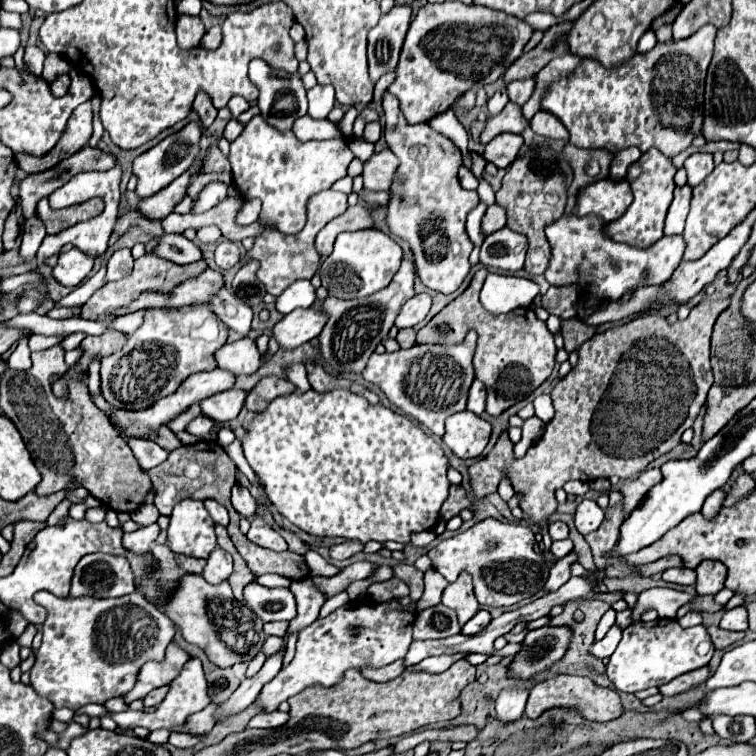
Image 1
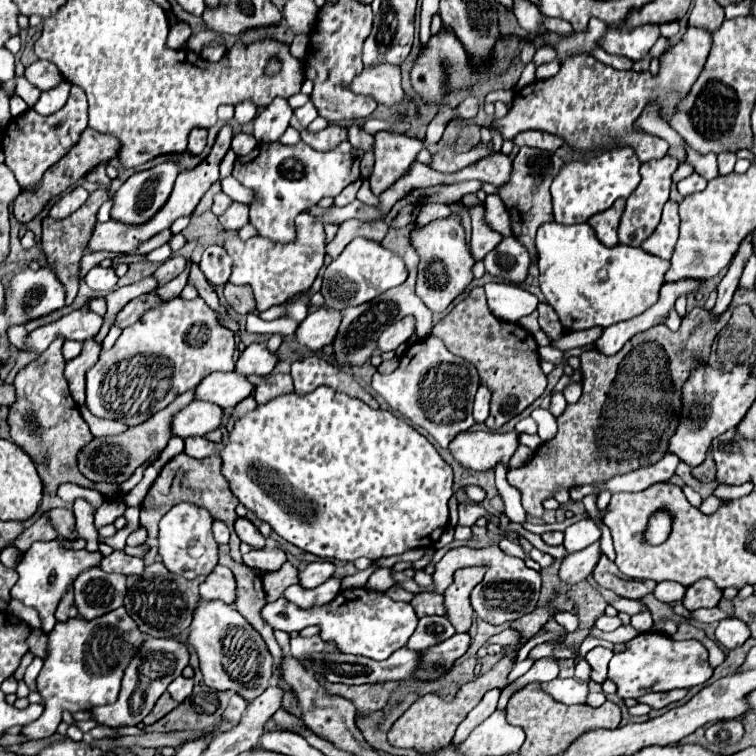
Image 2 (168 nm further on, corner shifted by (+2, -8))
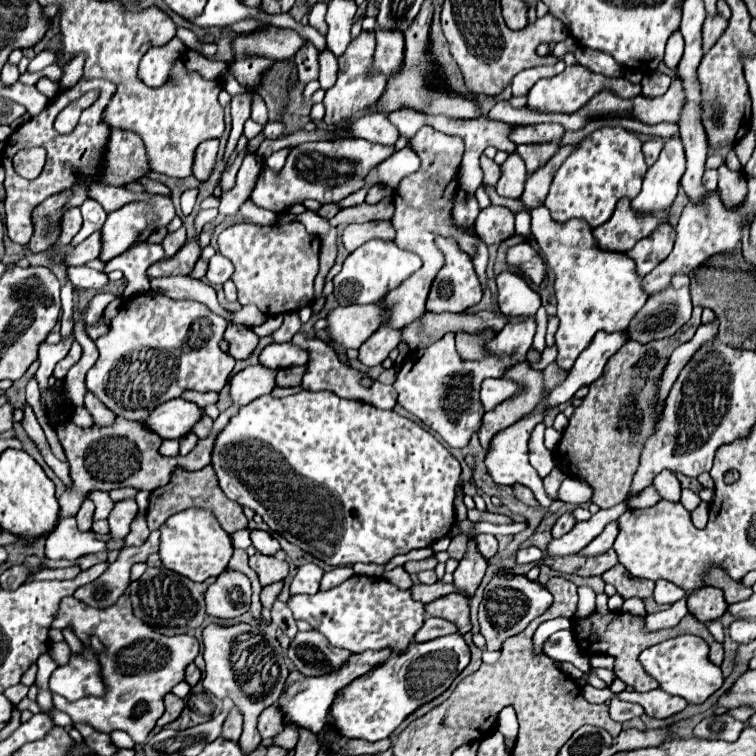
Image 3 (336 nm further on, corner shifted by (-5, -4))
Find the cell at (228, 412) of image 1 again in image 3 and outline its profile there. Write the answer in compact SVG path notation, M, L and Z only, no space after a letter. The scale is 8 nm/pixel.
M176 398L160 404L150 414L150 418L144 420L144 424L156 434L160 434L164 440L168 440L168 438L182 438L188 432L192 432L192 428L196 426L196 422L200 422L202 416L204 408L184 398Z

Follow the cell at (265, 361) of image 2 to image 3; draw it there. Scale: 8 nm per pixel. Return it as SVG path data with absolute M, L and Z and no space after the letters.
M272 342L260 352L258 360L266 368L284 370L284 368L292 368L292 366L304 366L308 362L308 354L304 350L300 350L298 346L294 346L292 342L286 342L286 344Z

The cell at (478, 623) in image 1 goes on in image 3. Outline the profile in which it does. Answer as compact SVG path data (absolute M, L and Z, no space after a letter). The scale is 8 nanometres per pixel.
M458 632L422 644L412 642L408 650L392 656L392 660L384 662L380 668L368 672L368 676L356 678L348 688L344 688L342 698L332 702L332 714L336 720L334 728L346 738L364 738L370 742L388 738L420 704L440 696L468 666L468 662L470 648Z

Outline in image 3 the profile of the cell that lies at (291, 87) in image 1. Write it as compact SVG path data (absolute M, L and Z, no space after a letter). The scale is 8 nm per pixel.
M268 122L264 126L264 136L266 138L280 138L280 136L284 136L284 130L286 130L284 122Z

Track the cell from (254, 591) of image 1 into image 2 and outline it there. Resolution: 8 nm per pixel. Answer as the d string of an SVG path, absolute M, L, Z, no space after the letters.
M351 588L341 590L329 604L299 608L297 604L279 598L275 602L265 604L263 618L271 628L283 632L299 632L307 626L319 626L319 636L323 642L333 644L343 654L359 654L371 660L385 660L395 650L403 648L417 628L415 610L407 602L395 602L383 592L373 592L367 588Z

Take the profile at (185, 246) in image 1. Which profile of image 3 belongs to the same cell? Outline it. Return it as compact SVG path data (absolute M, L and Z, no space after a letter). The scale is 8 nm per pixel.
M228 324L224 338L230 342L230 350L228 354L232 354L236 360L242 360L246 356L250 356L250 352L254 350L258 336L254 334L254 330L250 326L244 324Z

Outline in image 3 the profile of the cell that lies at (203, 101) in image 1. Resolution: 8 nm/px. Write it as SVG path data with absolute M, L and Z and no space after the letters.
M204 140L198 148L196 148L196 156L194 156L194 176L198 180L206 180L212 172L214 160L216 160L216 152L218 152L218 140Z

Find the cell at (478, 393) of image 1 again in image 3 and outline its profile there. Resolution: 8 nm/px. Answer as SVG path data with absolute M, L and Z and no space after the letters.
M488 378L488 380L484 380L482 390L480 390L484 410L496 408L500 402L514 396L518 390L520 390L518 384L512 382L512 380L506 380L506 378Z

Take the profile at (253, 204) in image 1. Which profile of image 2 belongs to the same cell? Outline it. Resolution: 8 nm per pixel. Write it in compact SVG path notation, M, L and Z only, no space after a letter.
M233 202L221 216L219 216L219 222L225 230L229 232L237 232L241 226L245 226L249 222L249 208L243 206L243 204L237 204Z

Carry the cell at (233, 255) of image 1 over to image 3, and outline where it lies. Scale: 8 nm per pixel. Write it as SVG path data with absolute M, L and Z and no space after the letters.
M216 252L208 262L206 278L210 280L212 286L218 286L218 284L224 284L232 276L232 272L234 272L232 262L226 256L220 256L220 252Z

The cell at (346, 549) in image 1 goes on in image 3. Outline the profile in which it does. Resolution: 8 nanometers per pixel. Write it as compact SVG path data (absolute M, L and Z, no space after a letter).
M318 564L300 566L298 574L290 584L290 594L316 594L322 576L324 576L324 570Z

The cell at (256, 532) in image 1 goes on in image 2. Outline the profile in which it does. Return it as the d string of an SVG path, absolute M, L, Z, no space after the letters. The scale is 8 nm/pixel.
M265 546L261 550L251 550L249 554L243 556L243 562L249 568L257 568L261 572L275 572L285 564L285 560L287 560L285 552L281 548L275 548L275 546Z

